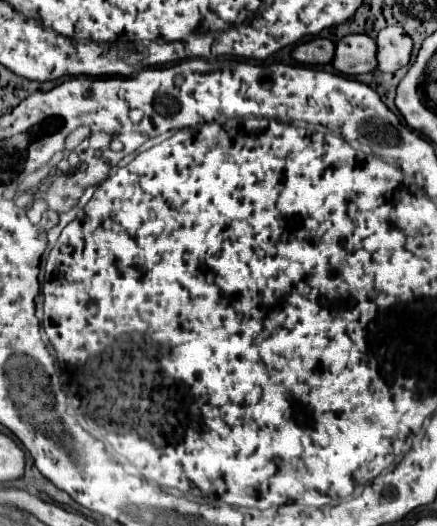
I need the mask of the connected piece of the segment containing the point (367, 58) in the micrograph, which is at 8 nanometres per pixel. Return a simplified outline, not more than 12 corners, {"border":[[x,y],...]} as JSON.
{"border":[[368,35],[336,43],[332,67],[342,75],[376,69],[376,43]]}

